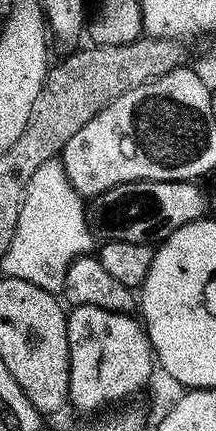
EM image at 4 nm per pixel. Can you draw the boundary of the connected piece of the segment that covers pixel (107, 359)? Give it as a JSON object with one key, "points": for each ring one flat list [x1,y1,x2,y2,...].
{"points":[[97,305,72,306,67,316,71,372,69,403,79,411,99,411,143,391,153,366,151,340,134,314,101,309]]}

